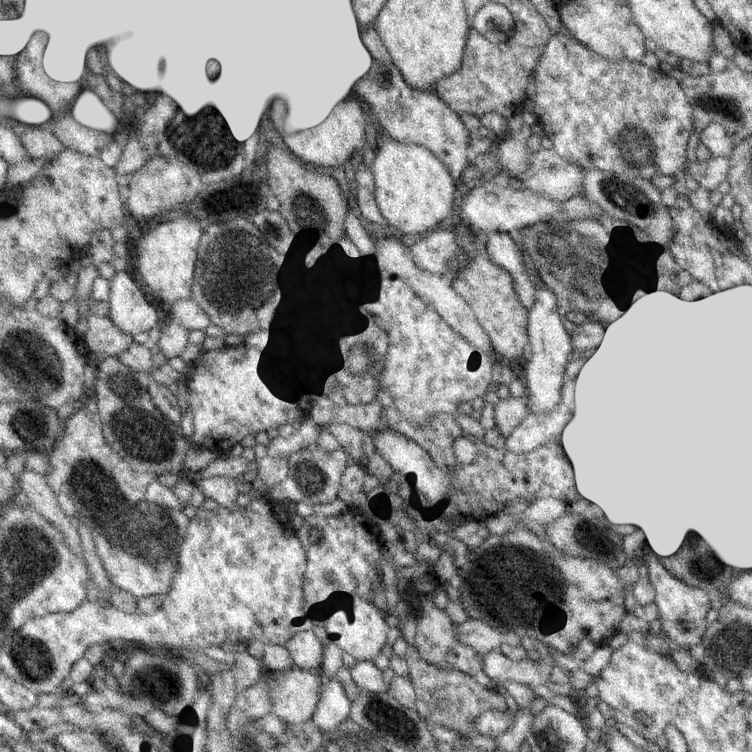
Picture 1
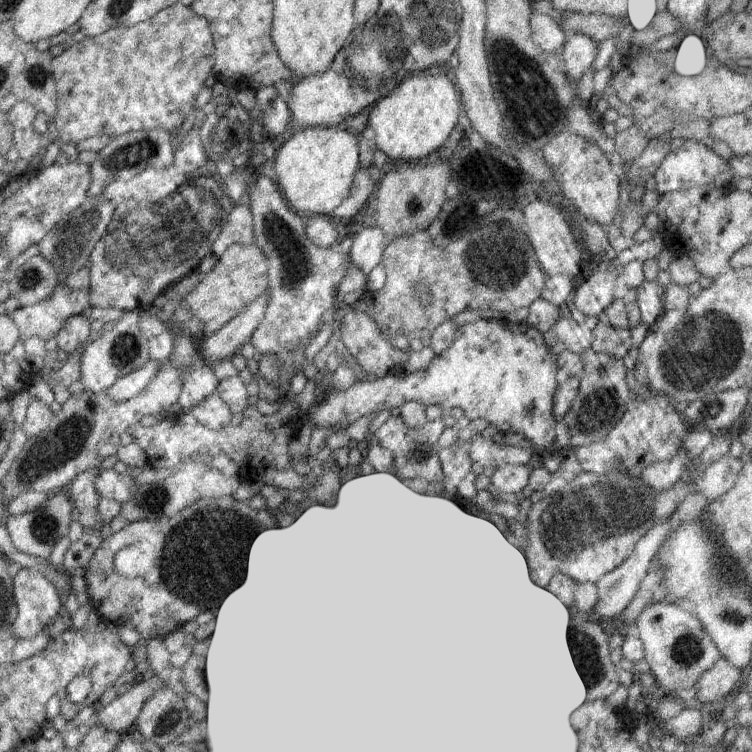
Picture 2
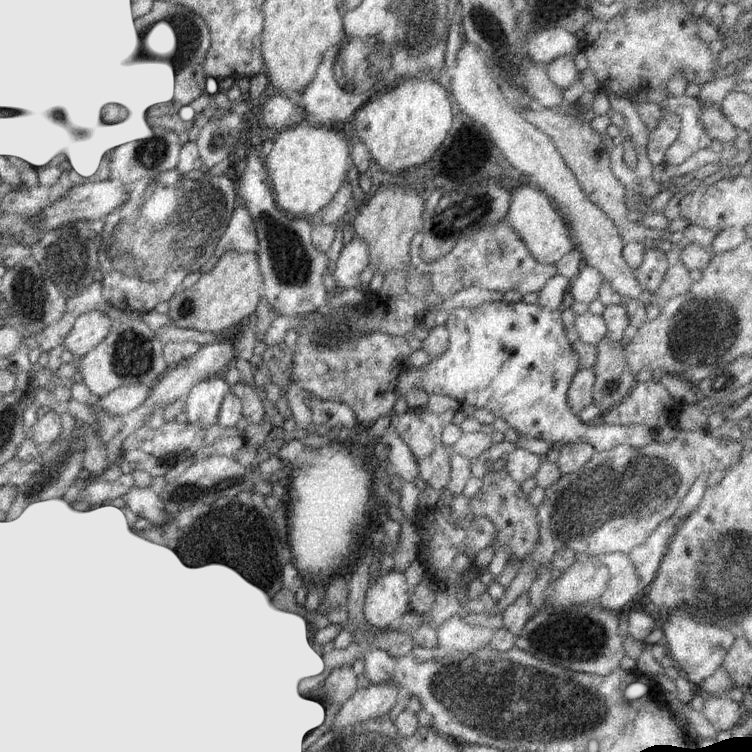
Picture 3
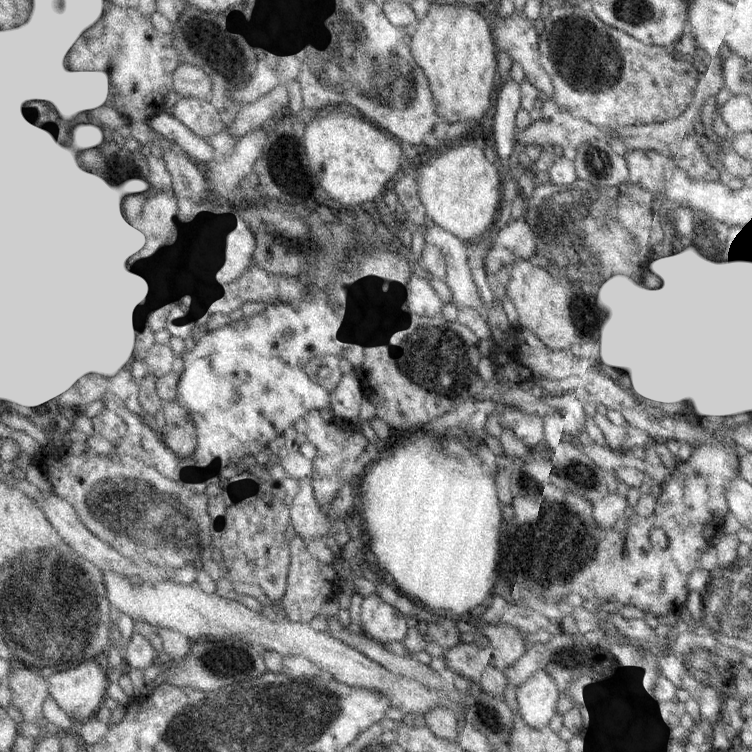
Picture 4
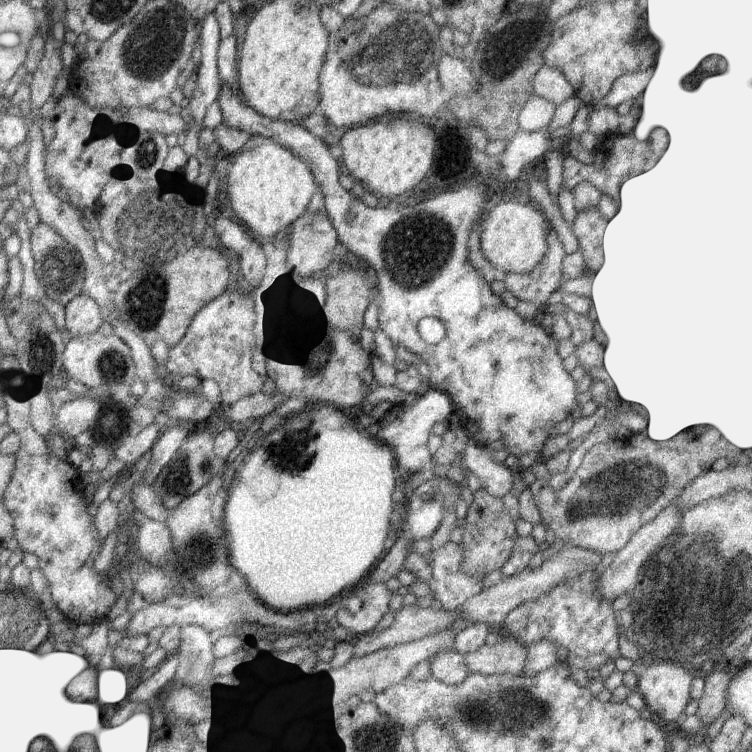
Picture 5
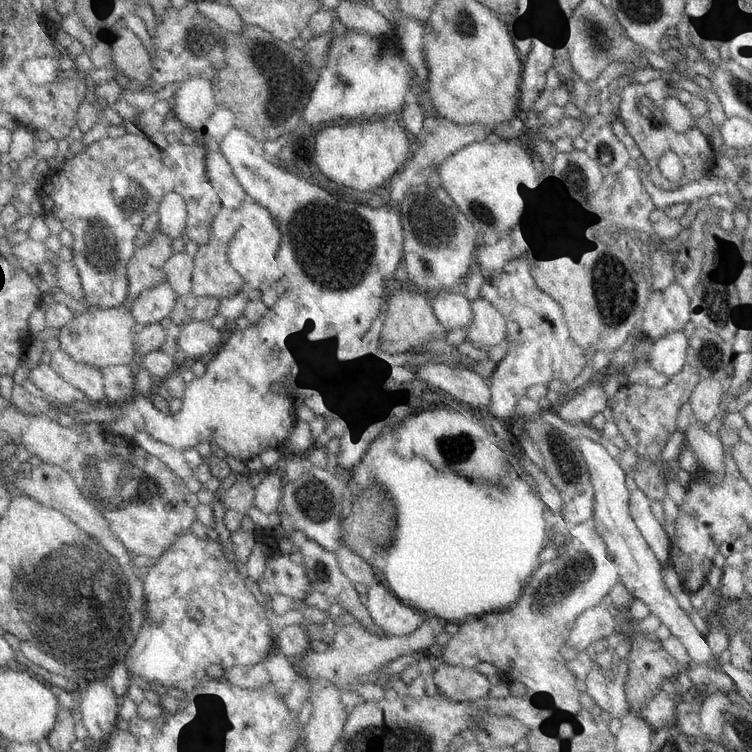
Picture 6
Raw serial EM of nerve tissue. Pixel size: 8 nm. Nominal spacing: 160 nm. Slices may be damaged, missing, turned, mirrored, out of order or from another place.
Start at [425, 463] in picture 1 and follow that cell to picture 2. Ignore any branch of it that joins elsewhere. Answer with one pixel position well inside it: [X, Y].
[498, 371]

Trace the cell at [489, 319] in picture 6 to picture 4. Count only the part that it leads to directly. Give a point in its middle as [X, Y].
[460, 279]

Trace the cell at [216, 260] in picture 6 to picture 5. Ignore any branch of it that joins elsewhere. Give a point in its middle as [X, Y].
[538, 286]

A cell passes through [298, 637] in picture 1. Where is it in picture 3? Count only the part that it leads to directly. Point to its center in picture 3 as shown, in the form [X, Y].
[453, 635]

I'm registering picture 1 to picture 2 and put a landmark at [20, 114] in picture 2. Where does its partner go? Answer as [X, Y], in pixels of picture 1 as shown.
[723, 147]

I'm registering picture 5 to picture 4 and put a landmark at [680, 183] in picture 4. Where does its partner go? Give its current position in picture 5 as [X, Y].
[75, 194]

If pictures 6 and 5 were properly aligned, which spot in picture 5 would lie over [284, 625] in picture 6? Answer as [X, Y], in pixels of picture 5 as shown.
[474, 619]

